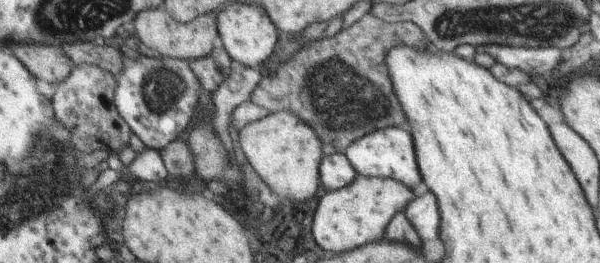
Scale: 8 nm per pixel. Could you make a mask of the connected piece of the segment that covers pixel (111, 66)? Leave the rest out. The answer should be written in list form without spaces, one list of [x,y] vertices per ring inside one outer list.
[[[78,42],[60,47],[69,55],[75,65],[98,66],[116,78],[125,66],[126,57],[116,47],[110,45],[100,47],[95,42]]]

